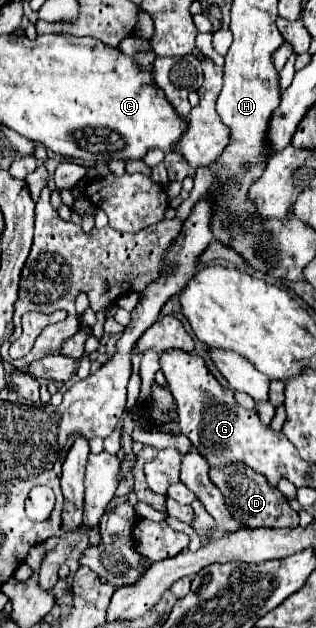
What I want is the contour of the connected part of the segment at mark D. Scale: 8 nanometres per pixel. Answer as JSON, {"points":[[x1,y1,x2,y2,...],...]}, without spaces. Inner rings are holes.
{"points":[[231,465,229,469,211,469,209,477,215,483,215,487,223,493,231,515,235,519,243,521,245,527,249,527,249,529,257,529,257,527,297,527,299,513,289,507,289,503,279,493,279,489,273,489,265,481,265,477,261,477,259,473,253,473,253,469,249,469,245,465]]}

